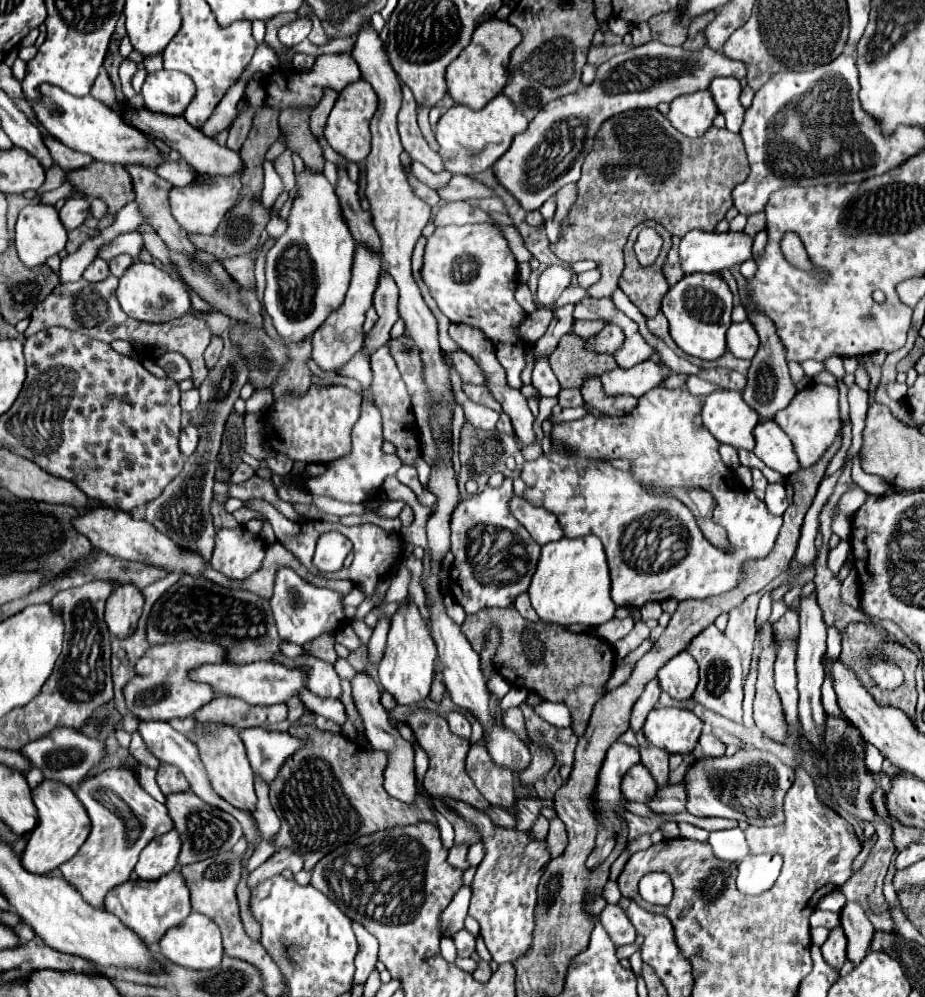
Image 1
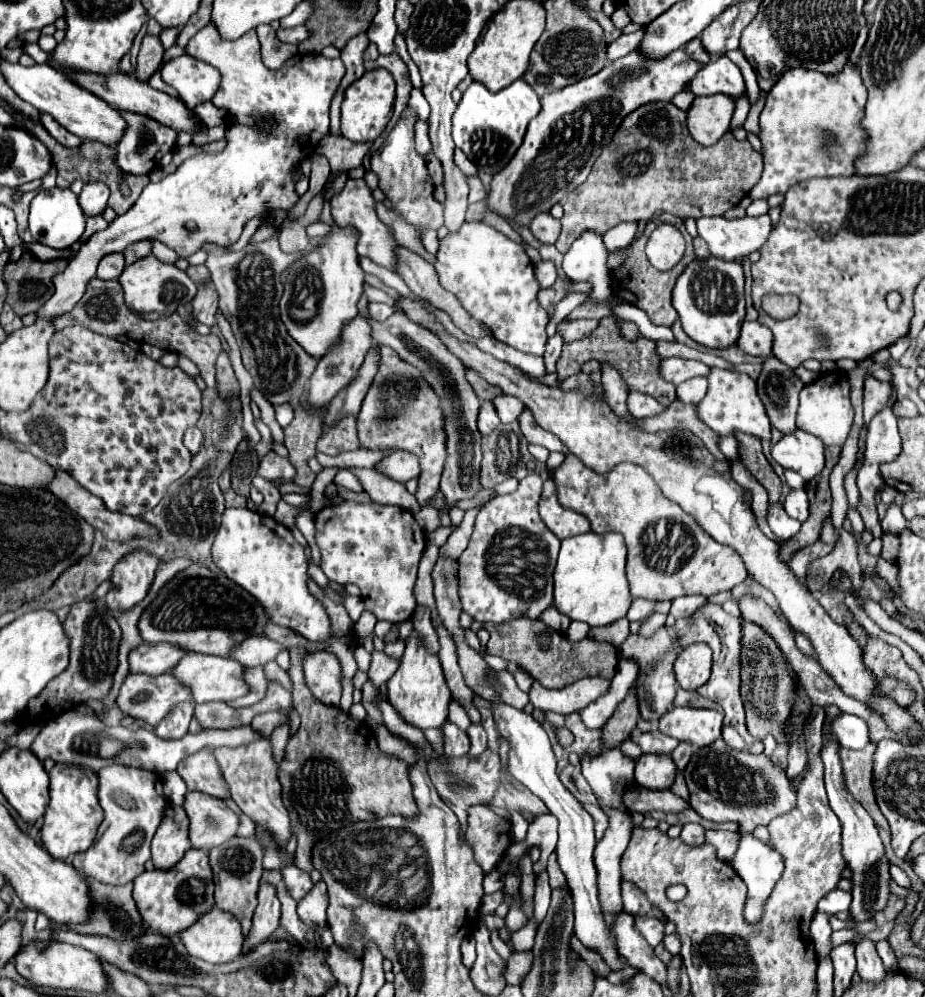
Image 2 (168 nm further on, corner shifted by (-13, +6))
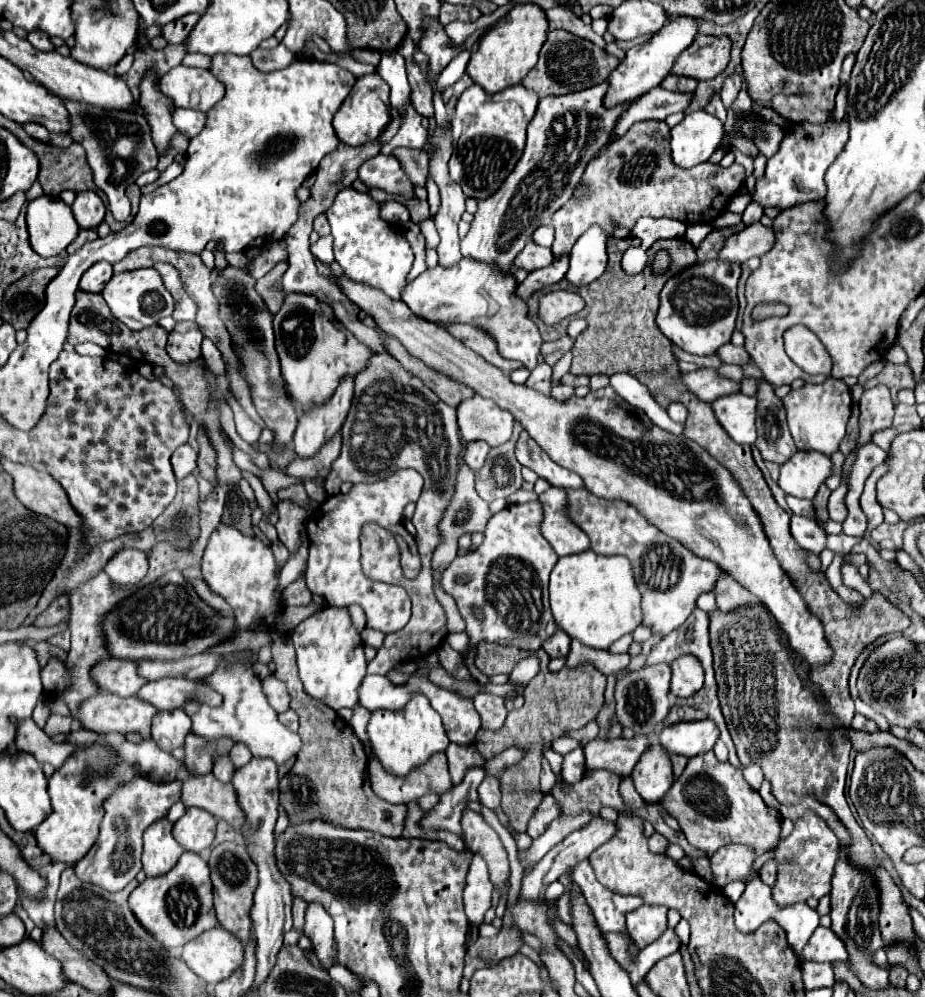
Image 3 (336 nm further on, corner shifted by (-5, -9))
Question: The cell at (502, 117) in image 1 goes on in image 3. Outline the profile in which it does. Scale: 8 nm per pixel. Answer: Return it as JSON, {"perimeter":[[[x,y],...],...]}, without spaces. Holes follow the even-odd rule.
{"perimeter":[[[477,84],[469,86],[461,94],[451,120],[455,146],[449,160],[449,176],[461,184],[465,196],[481,200],[491,196],[503,184],[521,158],[525,146],[525,128],[535,114],[537,102],[537,94],[529,92],[521,84],[507,88],[497,96],[485,94]]]}

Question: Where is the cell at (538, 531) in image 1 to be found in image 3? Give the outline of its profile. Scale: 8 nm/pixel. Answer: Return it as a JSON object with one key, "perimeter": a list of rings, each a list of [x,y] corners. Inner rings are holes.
{"perimeter":[[[549,488],[547,492],[539,494],[539,502],[543,504],[541,534],[557,552],[557,556],[579,554],[589,548],[587,534],[565,514],[567,498],[563,488]]]}

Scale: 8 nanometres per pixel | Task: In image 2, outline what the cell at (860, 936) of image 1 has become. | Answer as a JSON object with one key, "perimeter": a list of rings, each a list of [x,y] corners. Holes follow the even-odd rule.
{"perimeter":[[[859,941],[857,949],[857,973],[863,981],[881,981],[885,977],[885,967],[881,965],[881,957],[877,957],[877,949],[873,941]]]}

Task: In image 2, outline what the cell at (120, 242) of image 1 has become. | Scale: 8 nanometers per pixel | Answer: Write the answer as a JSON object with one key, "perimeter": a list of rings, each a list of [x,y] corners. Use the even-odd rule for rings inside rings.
{"perimeter":[[[153,241],[153,255],[159,257],[163,263],[175,263],[179,259],[177,253],[173,253],[173,249],[169,249],[161,241]]]}

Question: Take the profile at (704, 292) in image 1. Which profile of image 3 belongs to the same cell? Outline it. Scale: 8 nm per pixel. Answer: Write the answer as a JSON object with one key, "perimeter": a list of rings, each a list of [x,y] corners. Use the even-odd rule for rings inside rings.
{"perimeter":[[[721,260],[693,264],[671,276],[661,292],[661,306],[657,312],[659,330],[679,348],[695,356],[711,356],[723,344],[731,342],[737,318],[737,282],[741,268]]]}

